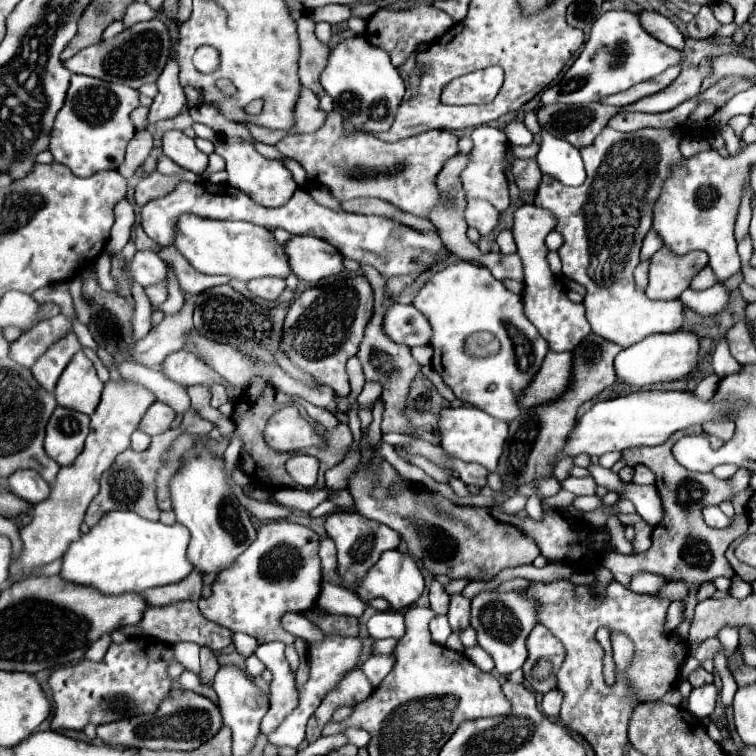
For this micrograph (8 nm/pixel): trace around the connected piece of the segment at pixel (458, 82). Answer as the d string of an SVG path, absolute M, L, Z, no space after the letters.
M499 66L476 70L472 74L452 80L444 92L444 104L488 104L494 100L504 81L504 71Z

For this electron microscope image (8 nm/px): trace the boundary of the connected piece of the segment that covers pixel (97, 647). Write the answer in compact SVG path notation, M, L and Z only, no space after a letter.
M106 634L106 636L102 636L100 640L96 640L90 648L88 648L88 652L86 652L86 658L88 660L92 660L92 662L98 662L98 660L102 660L104 658L104 654L106 654L106 650L110 648L110 644L112 644L112 638L110 638L110 634Z

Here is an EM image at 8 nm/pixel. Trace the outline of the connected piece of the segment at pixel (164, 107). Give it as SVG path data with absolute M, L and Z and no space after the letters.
M174 54L170 56L166 68L158 78L158 90L160 92L150 106L148 122L158 122L160 118L174 118L176 114L180 114L182 106L186 104L186 96L178 80L178 62Z

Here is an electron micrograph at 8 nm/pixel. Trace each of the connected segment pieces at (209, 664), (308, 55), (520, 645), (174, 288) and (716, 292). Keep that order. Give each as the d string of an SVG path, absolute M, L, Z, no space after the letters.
M200 648L200 664L202 664L202 672L200 672L200 678L204 684L212 684L218 668L220 668L220 662L214 654L214 650L210 648Z
M302 16L296 20L296 24L298 24L298 38L300 38L300 80L306 88L310 88L320 98L320 106L324 110L328 108L326 112L330 112L332 100L318 82L320 72L326 66L326 58L328 58L330 50L326 44L318 42L318 38L314 36L314 20L312 18Z
M498 590L482 592L472 600L472 628L478 634L478 644L492 656L498 674L510 676L526 662L526 638L528 632L536 626L536 610L538 602L526 598L520 590L502 594Z
M168 276L168 298L160 304L160 310L164 314L176 314L182 310L184 302L184 292L178 288L178 280L174 280L174 276Z
M714 284L712 288L706 288L706 290L686 288L686 292L682 292L680 298L688 308L698 312L700 316L716 316L726 308L728 296L730 294L722 284Z

